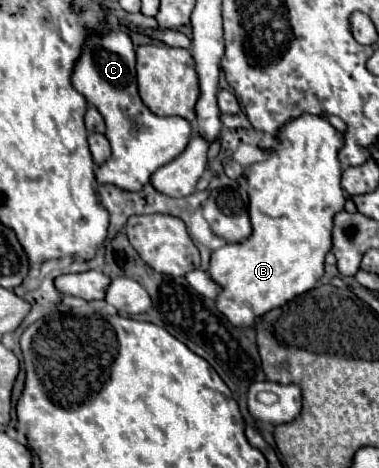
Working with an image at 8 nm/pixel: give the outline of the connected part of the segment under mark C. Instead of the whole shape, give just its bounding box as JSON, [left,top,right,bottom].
[71,21,193,191]

